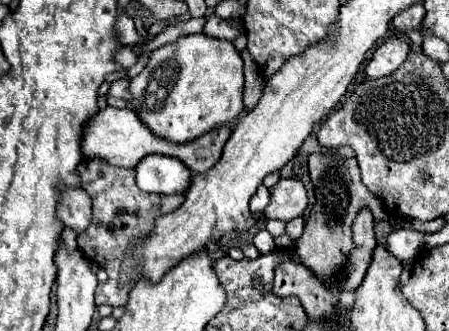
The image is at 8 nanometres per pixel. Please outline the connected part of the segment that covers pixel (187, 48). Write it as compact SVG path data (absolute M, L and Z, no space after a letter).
M188 34L180 36L176 42L164 44L150 54L148 66L130 82L132 108L138 112L140 120L158 136L170 142L190 142L212 128L234 120L242 110L242 90L244 90L244 62L240 52L228 40L216 40L206 34Z

